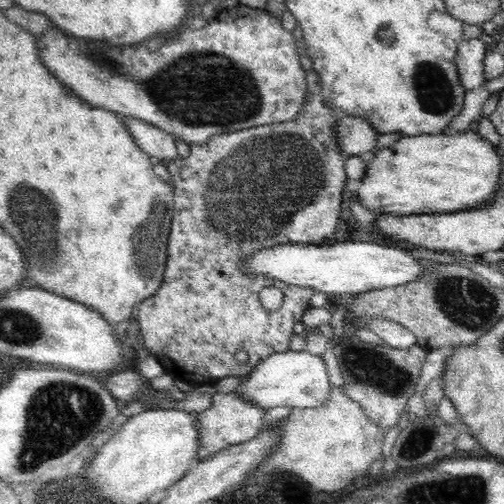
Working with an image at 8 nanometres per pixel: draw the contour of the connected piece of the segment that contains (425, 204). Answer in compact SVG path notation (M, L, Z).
M472 130L453 133L453 134L427 134L418 136L402 136L397 142L390 146L386 146L374 153L374 159L367 164L364 180L362 180L362 186L355 192L355 196L358 198L358 202L365 206L368 210L373 211L376 214L392 214L392 215L409 215L409 214L422 214L422 213L449 213L461 211L462 209L469 209L477 207L481 204L486 204L493 199L493 196L500 190L501 168L503 162L497 153L497 147L492 142L488 142L485 138L480 138L480 135Z

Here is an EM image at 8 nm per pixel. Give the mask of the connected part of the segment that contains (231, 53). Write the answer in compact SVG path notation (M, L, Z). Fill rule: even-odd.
M239 4L235 7L218 10L218 14L210 19L202 28L186 29L183 32L174 33L170 37L164 38L163 48L160 50L150 50L144 44L136 43L128 45L124 42L112 44L103 40L79 39L70 37L62 29L54 28L50 32L44 32L42 36L36 36L36 45L43 64L50 68L54 76L58 76L66 86L70 86L73 92L90 104L94 104L98 109L105 109L116 113L118 116L126 119L140 120L142 123L152 124L156 128L169 132L178 140L183 140L190 144L206 144L212 136L248 130L250 128L262 127L263 125L273 123L286 123L294 121L303 110L302 104L306 100L306 93L309 92L306 81L307 72L302 70L300 64L300 54L296 48L297 35L294 32L287 31L281 23L265 8L257 9Z

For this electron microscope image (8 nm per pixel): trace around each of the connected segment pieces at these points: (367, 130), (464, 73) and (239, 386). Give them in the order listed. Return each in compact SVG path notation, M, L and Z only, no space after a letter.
M341 115L334 133L345 158L364 154L364 152L373 152L379 136L370 122L349 115Z
M478 38L464 39L460 42L456 65L460 83L466 91L476 91L487 82L484 65L486 54L486 44Z
M308 350L279 352L270 354L258 364L248 378L235 383L234 389L248 401L254 401L266 412L274 407L316 408L330 398L330 375L322 355L314 355Z

